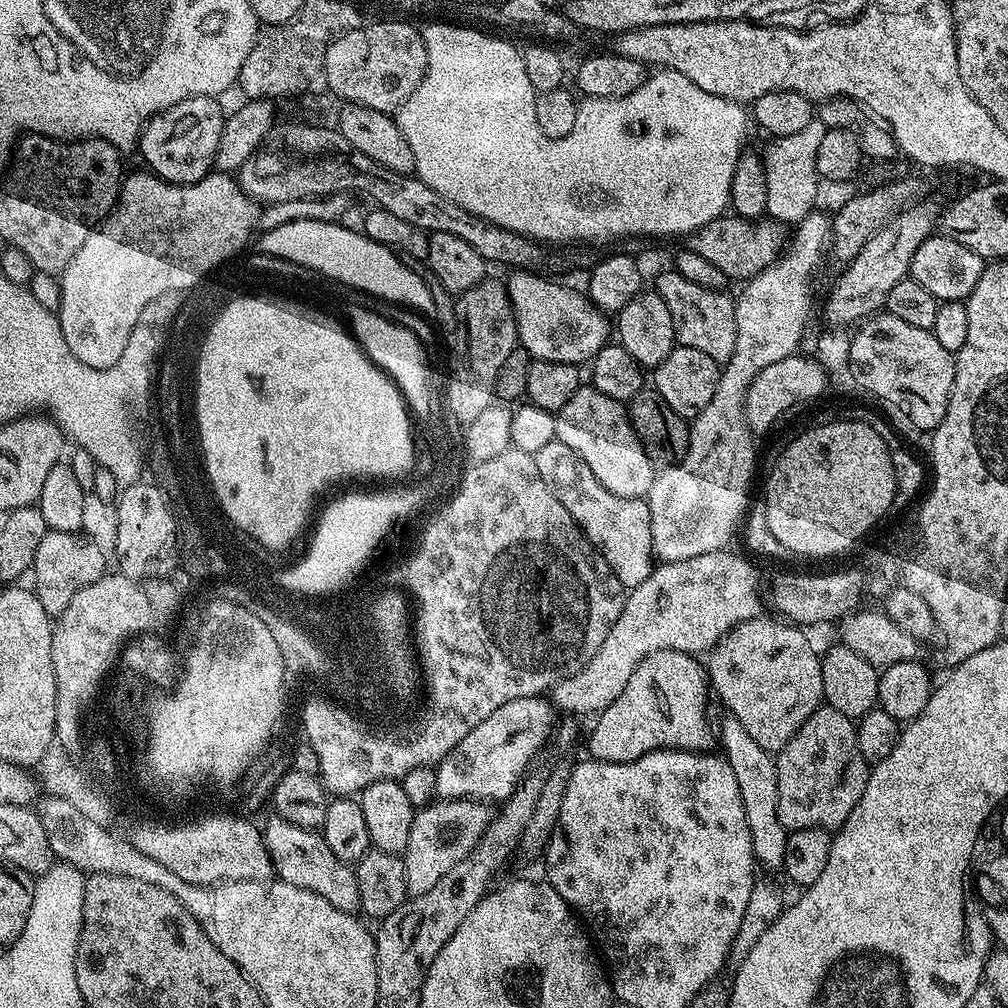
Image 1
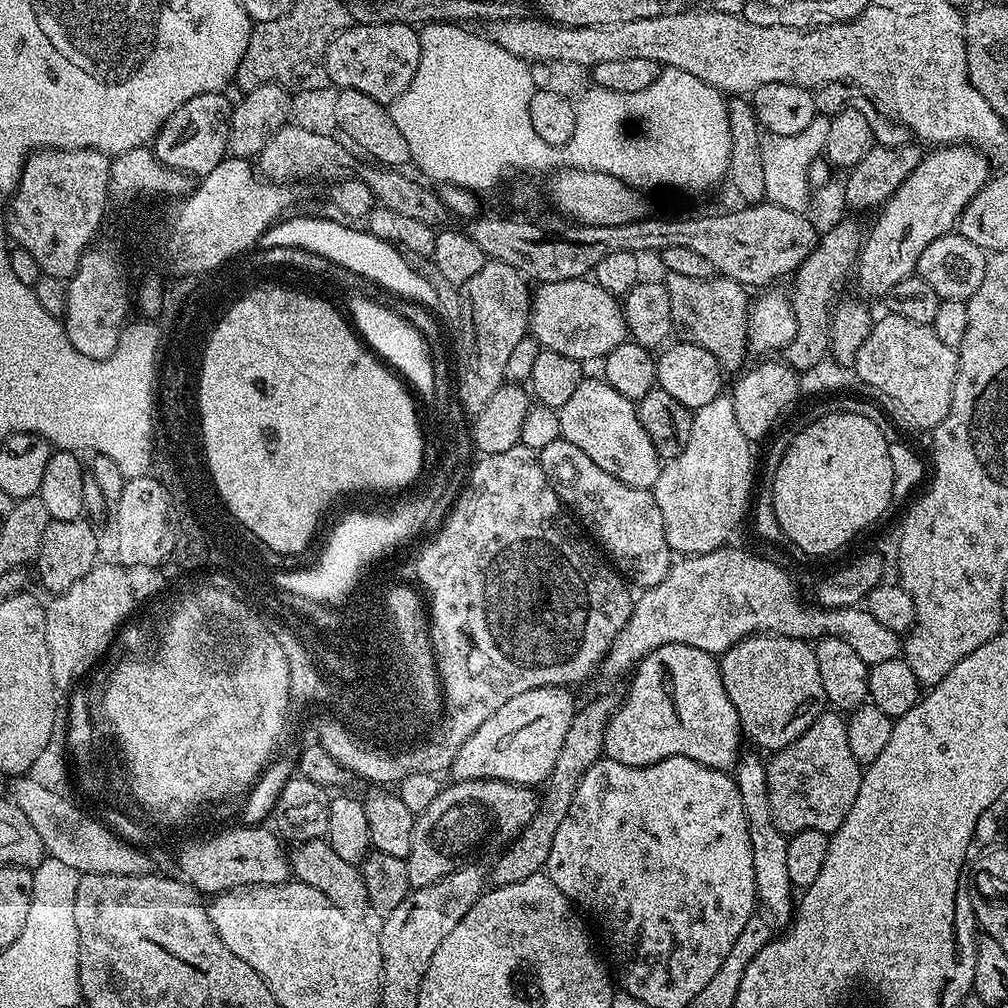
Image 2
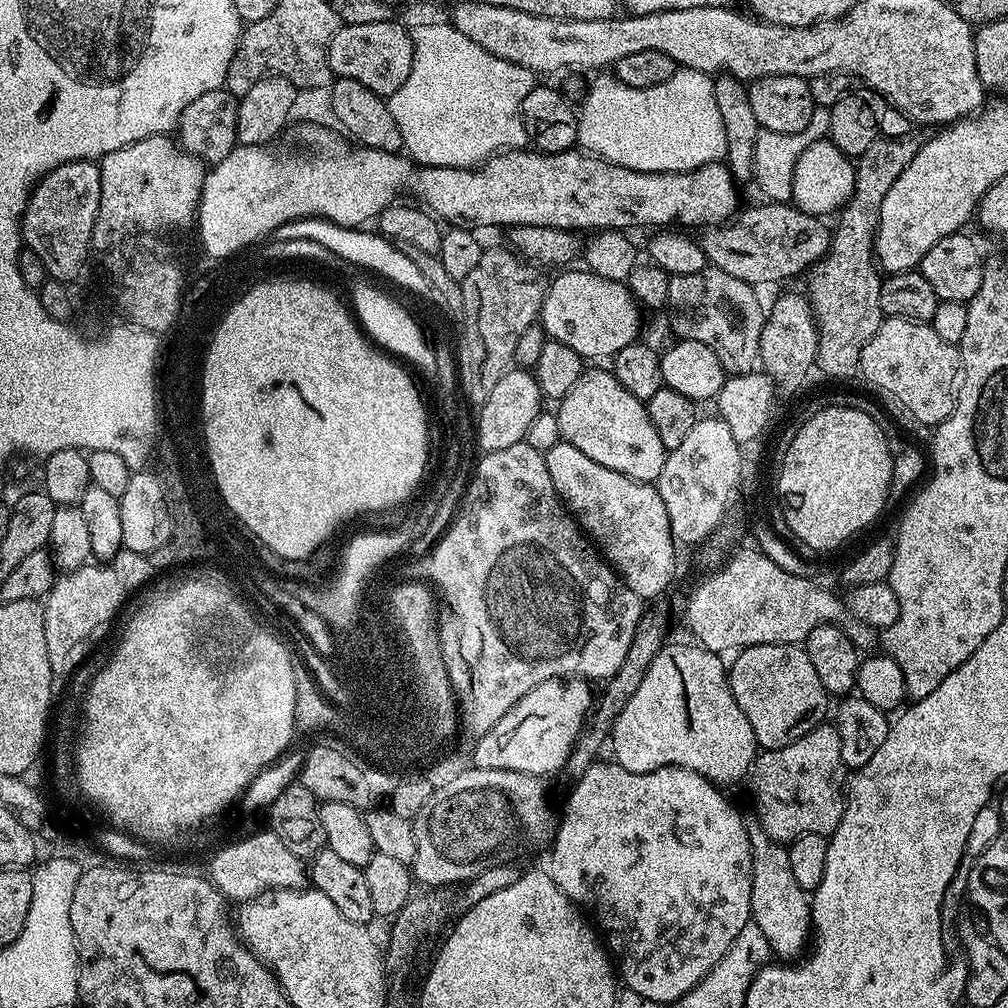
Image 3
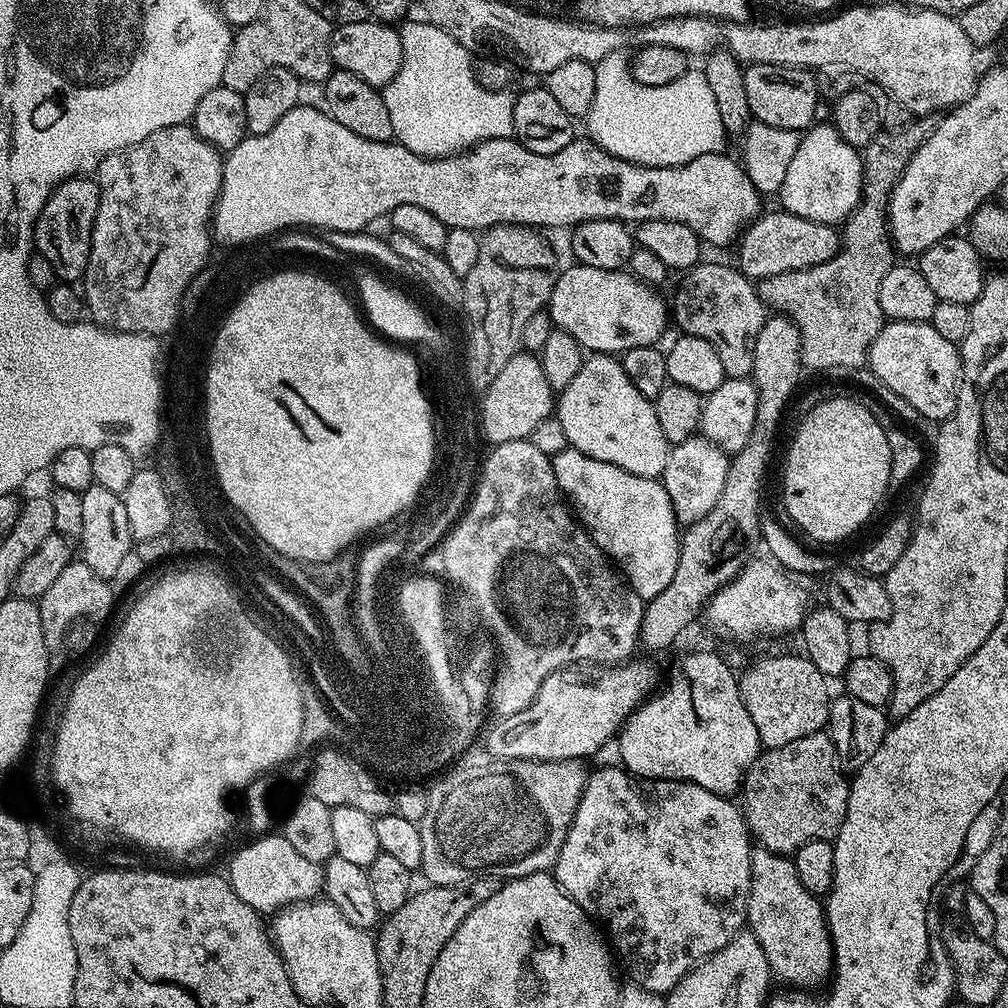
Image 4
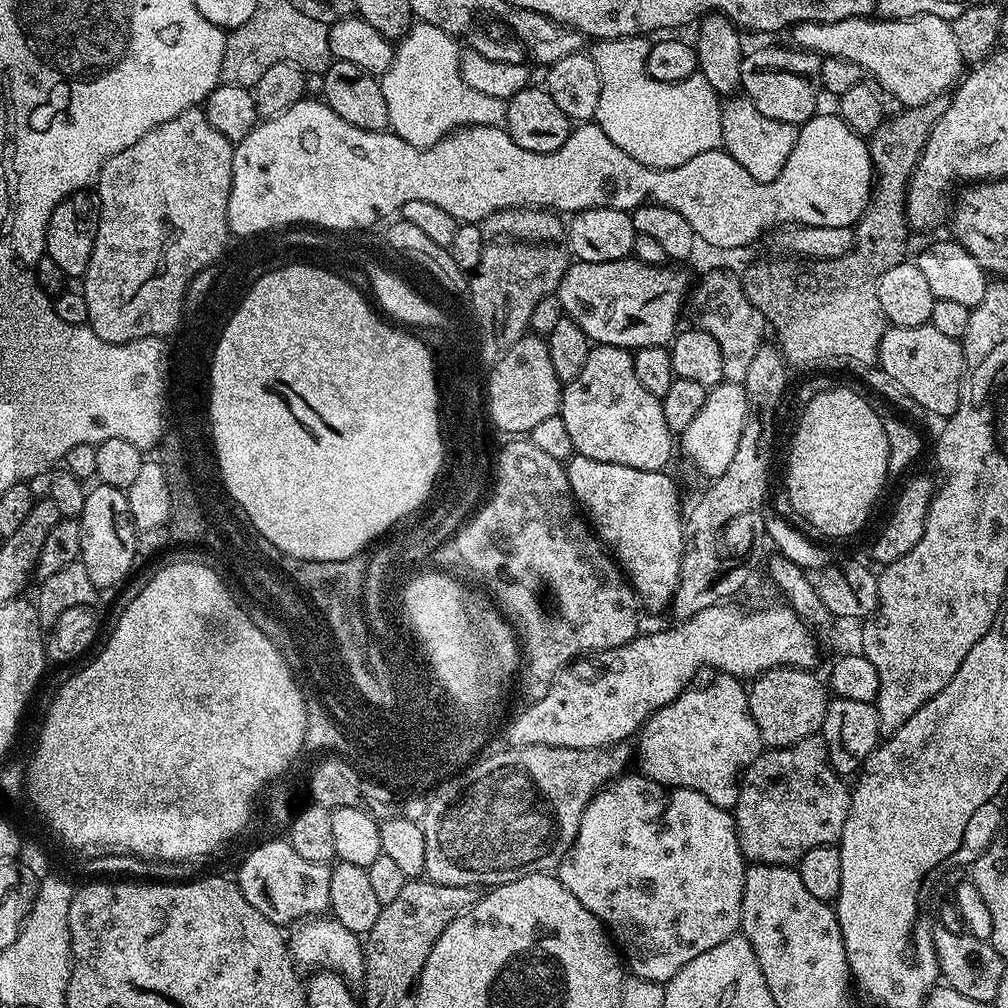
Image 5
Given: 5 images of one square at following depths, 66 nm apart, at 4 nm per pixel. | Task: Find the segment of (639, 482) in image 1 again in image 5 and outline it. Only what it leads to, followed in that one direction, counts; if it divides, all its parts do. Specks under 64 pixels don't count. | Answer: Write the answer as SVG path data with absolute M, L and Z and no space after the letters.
M598 344L589 347L582 374L578 374L576 380L563 385L558 414L562 422L566 422L570 442L579 455L594 458L598 462L614 462L618 466L634 466L638 470L659 472L669 467L667 464L672 456L672 444L674 448L674 436L666 426L666 418L662 418L660 402L661 397L650 394L650 390L646 390L646 386L638 382L629 349Z

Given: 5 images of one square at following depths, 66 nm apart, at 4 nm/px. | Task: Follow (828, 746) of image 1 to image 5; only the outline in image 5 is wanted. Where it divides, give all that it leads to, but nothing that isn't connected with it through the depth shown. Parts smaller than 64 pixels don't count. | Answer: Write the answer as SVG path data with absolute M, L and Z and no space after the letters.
M817 734L810 738L802 738L802 742L794 742L785 748L768 748L761 751L756 757L754 763L749 768L744 769L743 776L740 777L740 793L738 794L738 802L734 809L736 818L736 837L740 843L740 849L744 855L745 861L755 862L757 864L787 864L795 865L806 854L806 850L814 850L814 846L822 846L823 844L835 845L839 841L842 830L846 826L846 814L852 805L852 794L849 785L840 777L835 770L832 769L832 763L828 760L828 751L826 750L826 742L823 735Z

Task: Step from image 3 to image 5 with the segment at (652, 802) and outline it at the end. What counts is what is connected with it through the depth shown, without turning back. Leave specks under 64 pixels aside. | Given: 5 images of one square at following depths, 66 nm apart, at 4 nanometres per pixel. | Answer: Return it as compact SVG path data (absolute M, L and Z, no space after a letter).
M621 774L605 784L588 803L582 814L582 822L578 826L578 834L574 838L572 849L565 854L558 875L562 886L566 886L566 890L570 890L570 894L574 894L574 898L578 898L578 902L582 902L586 910L590 910L590 914L600 919L600 923L610 933L615 947L622 953L627 971L638 978L646 978L655 984L665 985L670 978L674 978L674 974L678 974L678 970L682 970L682 966L686 966L686 962L698 958L698 954L706 954L706 950L718 946L718 942L726 942L726 938L737 935L742 914L746 861L736 837L736 818L729 809L714 806L714 802L698 794L698 790L670 788L667 784L654 782L643 774L628 775Z

